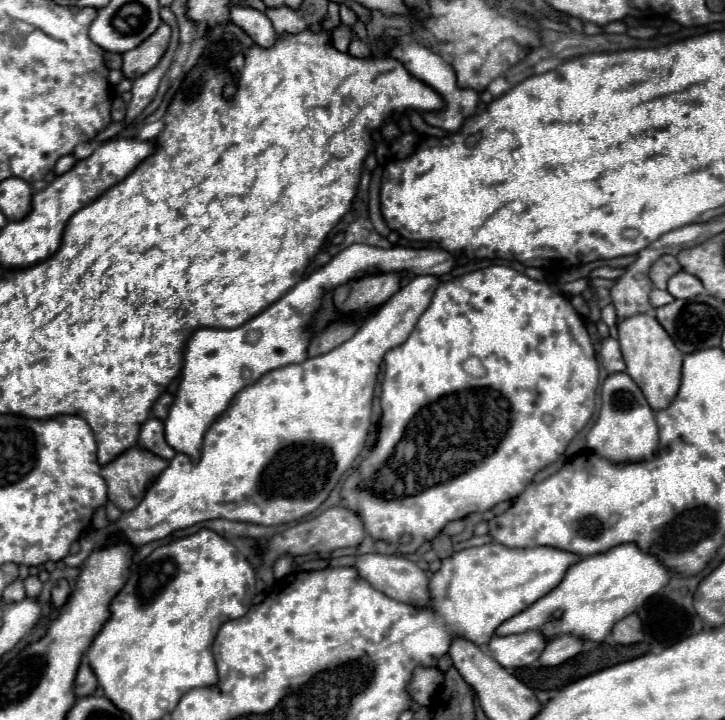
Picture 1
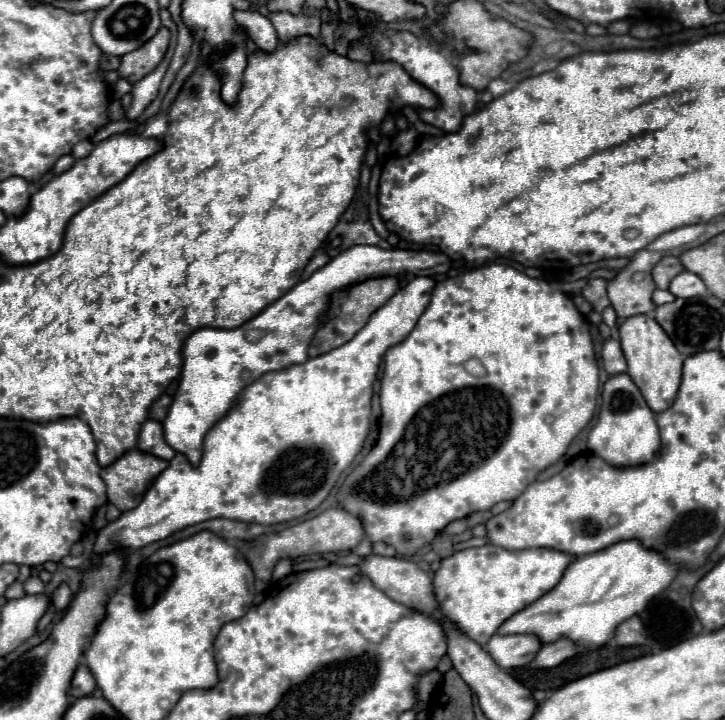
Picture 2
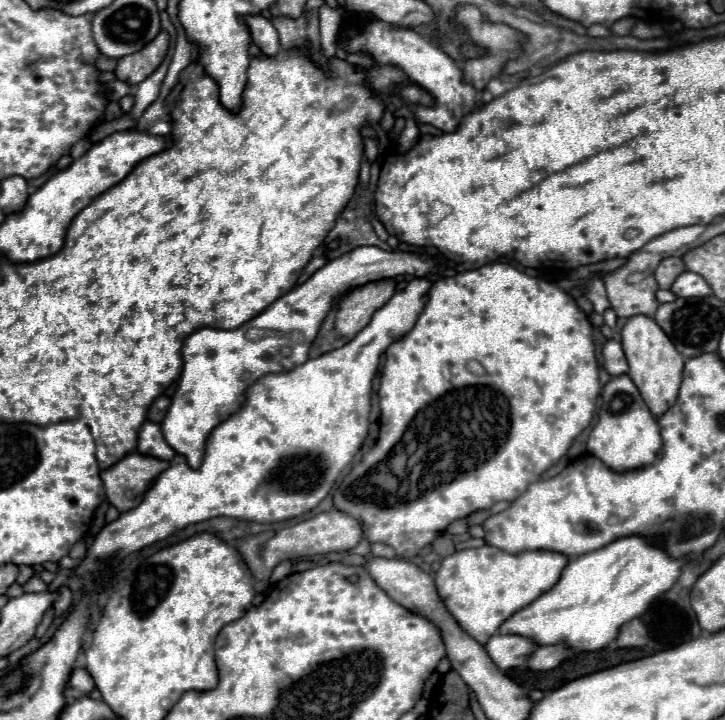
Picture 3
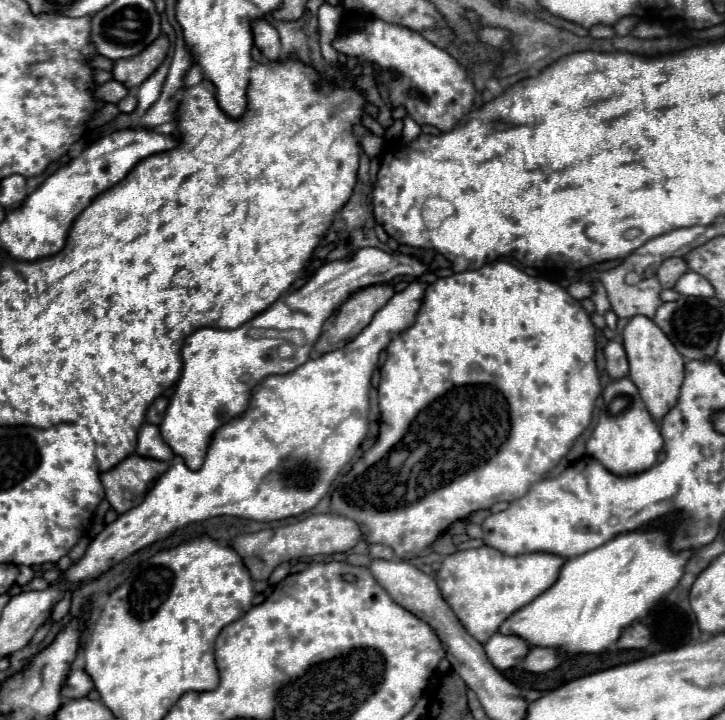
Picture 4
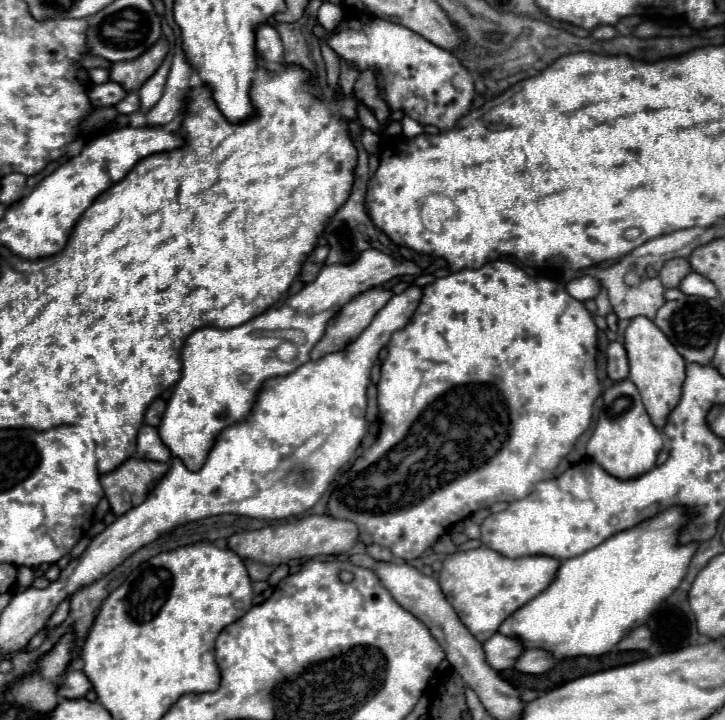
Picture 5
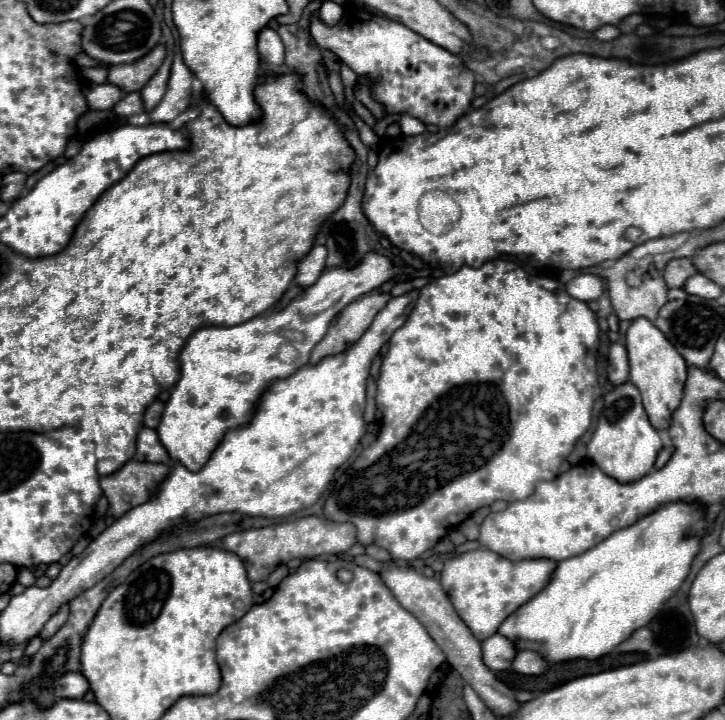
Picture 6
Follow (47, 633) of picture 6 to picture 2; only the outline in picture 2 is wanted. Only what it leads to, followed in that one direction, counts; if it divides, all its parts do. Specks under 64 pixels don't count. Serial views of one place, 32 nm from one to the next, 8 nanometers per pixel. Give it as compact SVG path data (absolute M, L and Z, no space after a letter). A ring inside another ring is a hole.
M60 584L54 592L52 592L52 604L56 610L64 610L72 600L72 590L68 588L68 584Z

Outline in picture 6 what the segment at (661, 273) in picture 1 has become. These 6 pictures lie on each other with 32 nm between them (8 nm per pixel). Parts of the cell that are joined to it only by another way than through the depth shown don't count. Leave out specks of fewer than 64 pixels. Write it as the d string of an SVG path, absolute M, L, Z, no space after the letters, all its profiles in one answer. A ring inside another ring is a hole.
M674 258L664 268L664 282L668 288L682 288L688 276L694 276L696 268L690 258Z

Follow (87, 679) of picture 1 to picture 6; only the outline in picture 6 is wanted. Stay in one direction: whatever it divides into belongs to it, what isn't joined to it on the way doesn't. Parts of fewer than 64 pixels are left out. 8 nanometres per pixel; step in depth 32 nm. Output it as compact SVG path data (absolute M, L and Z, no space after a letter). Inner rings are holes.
M64 672L52 682L52 688L56 698L82 698L88 692L90 684L82 672Z

